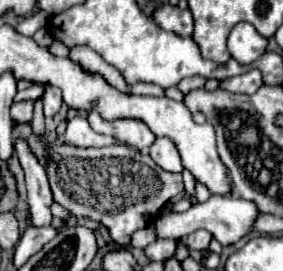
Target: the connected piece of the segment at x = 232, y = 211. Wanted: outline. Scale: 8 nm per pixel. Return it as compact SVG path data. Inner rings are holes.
M210 195L210 199L206 203L198 203L184 213L170 213L170 211L162 213L156 219L156 229L158 229L160 239L164 239L164 237L182 239L182 237L194 233L196 229L208 229L222 245L234 245L236 241L240 241L244 235L248 235L252 231L258 215L260 215L260 211L258 211L254 201L246 201L240 197Z

